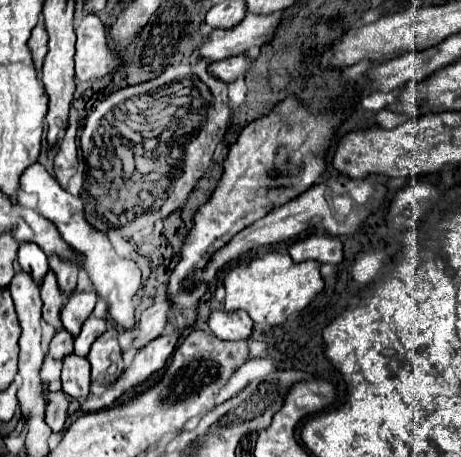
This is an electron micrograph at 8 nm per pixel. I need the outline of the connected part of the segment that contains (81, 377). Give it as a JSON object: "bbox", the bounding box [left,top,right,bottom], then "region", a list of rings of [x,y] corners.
{"bbox":[62,353,90,399],"region":[[[70,353],[62,359],[62,391],[74,399],[86,399],[90,395],[90,363]]]}

